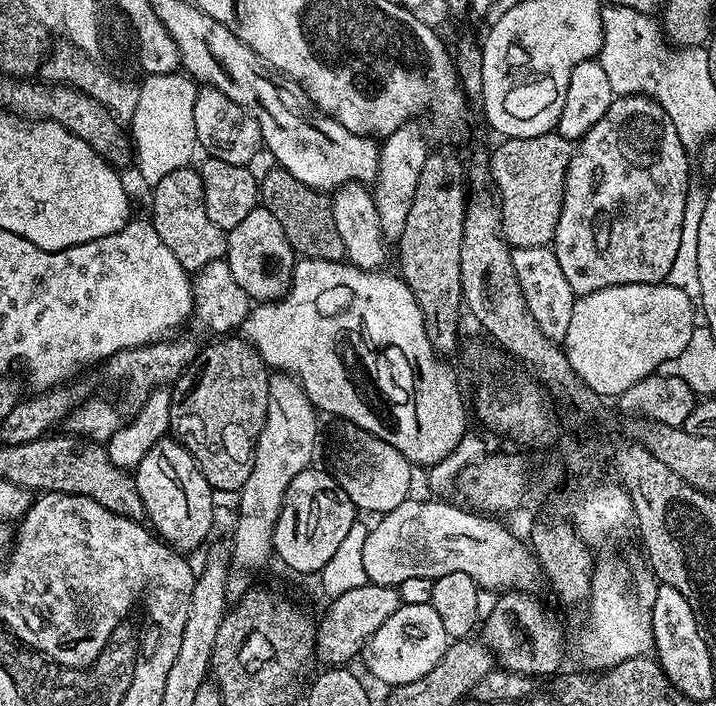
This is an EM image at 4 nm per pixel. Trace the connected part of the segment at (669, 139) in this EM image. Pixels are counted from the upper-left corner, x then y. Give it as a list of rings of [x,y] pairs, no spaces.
[[[617,95],[612,101],[610,110],[594,122],[594,126],[587,134],[580,137],[572,153],[572,161],[566,170],[564,179],[564,197],[562,198],[562,210],[558,218],[556,236],[554,239],[554,251],[558,258],[558,266],[562,266],[562,274],[566,274],[566,282],[570,282],[570,290],[577,296],[594,294],[594,290],[602,290],[606,286],[618,286],[619,284],[662,284],[667,281],[670,274],[670,266],[673,265],[674,256],[678,252],[678,244],[682,233],[683,211],[686,210],[687,194],[690,189],[688,182],[688,157],[690,152],[679,140],[678,132],[671,124],[659,102],[649,95]]]

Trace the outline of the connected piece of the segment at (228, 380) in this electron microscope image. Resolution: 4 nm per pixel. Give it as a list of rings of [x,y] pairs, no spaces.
[[[220,338],[209,348],[201,347],[184,373],[171,385],[170,422],[168,427],[177,444],[181,444],[200,465],[200,472],[206,482],[217,493],[239,493],[240,488],[250,478],[252,456],[256,443],[262,434],[268,409],[268,378],[270,369],[252,345],[243,338]]]

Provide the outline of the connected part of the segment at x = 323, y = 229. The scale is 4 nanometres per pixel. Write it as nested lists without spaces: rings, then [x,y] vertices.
[[[273,166],[267,173],[261,175],[258,183],[259,203],[278,218],[282,232],[296,254],[310,260],[345,259],[342,237],[338,234],[338,226],[334,226],[332,202],[325,193],[306,186],[306,182],[298,182],[294,174],[279,166]]]

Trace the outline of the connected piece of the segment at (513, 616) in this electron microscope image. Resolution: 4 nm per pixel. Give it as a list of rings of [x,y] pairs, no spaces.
[[[508,590],[496,600],[492,609],[487,609],[482,620],[482,639],[494,654],[494,660],[501,668],[510,672],[521,672],[533,678],[557,675],[564,660],[564,638],[556,620],[532,597],[528,590]]]

